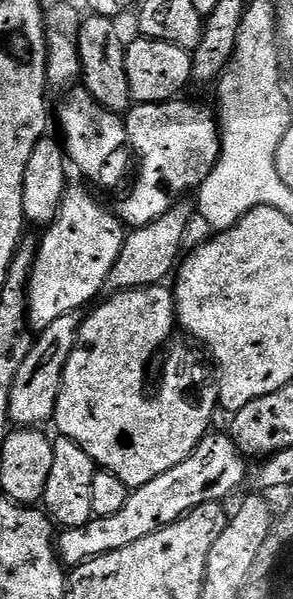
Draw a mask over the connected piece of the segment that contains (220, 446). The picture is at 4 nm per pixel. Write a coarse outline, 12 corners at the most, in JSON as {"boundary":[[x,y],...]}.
{"boundary":[[206,435],[179,467],[132,490],[115,515],[61,529],[72,571],[224,502],[247,458]]}

